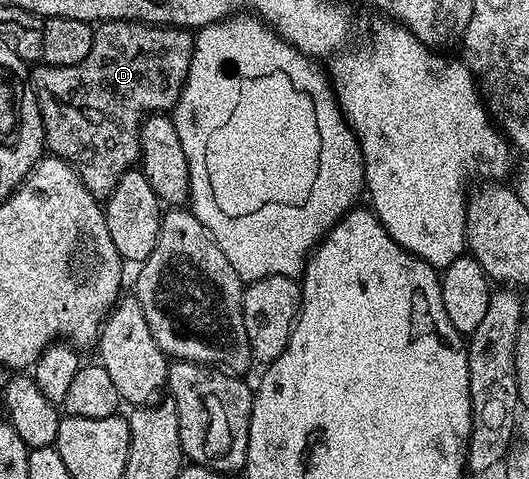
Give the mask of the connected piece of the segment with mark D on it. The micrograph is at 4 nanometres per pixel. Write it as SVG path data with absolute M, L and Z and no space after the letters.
M102 21L94 28L91 52L88 53L87 59L83 59L83 63L75 63L67 67L41 63L32 70L31 80L35 91L35 99L41 108L41 118L45 128L45 144L48 152L68 163L79 175L79 179L83 179L83 187L87 187L87 191L91 191L93 197L98 199L109 197L111 191L115 191L115 183L119 183L119 179L123 179L127 170L134 168L140 162L141 124L145 122L146 117L155 113L165 113L172 110L173 106L177 104L181 88L185 86L187 71L191 63L193 39L194 34L190 30L179 29L176 25L145 25L141 21Z

